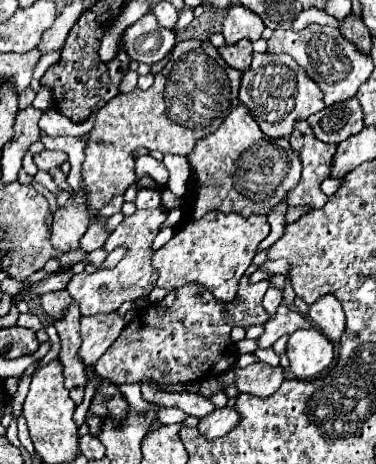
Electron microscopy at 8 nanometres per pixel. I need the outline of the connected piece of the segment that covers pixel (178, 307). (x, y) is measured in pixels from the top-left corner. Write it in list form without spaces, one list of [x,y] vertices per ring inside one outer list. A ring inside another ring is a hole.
[[[242,277],[238,295],[232,303],[222,303],[204,289],[204,285],[190,283],[166,295],[164,301],[152,303],[138,311],[138,315],[122,329],[120,337],[98,359],[94,371],[114,385],[138,383],[152,379],[156,383],[194,383],[206,377],[216,377],[236,365],[236,347],[230,339],[232,327],[248,327],[268,319],[262,309],[262,297],[268,281],[250,285]]]

